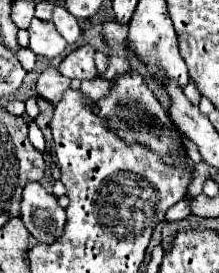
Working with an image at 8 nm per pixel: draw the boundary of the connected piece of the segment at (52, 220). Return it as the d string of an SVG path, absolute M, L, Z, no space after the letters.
M40 182L26 184L22 192L22 204L20 204L22 220L28 228L28 232L38 242L54 242L56 236L62 234L66 212L58 206L56 196L48 194Z

